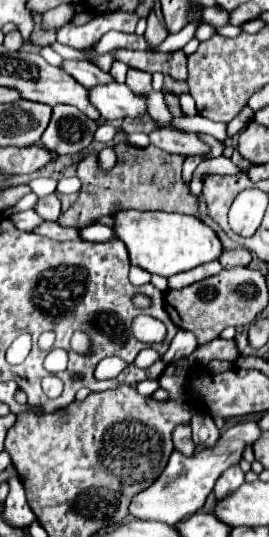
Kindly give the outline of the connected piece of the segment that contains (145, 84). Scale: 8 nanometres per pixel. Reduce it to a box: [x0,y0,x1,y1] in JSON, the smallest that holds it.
[126,69,152,95]

